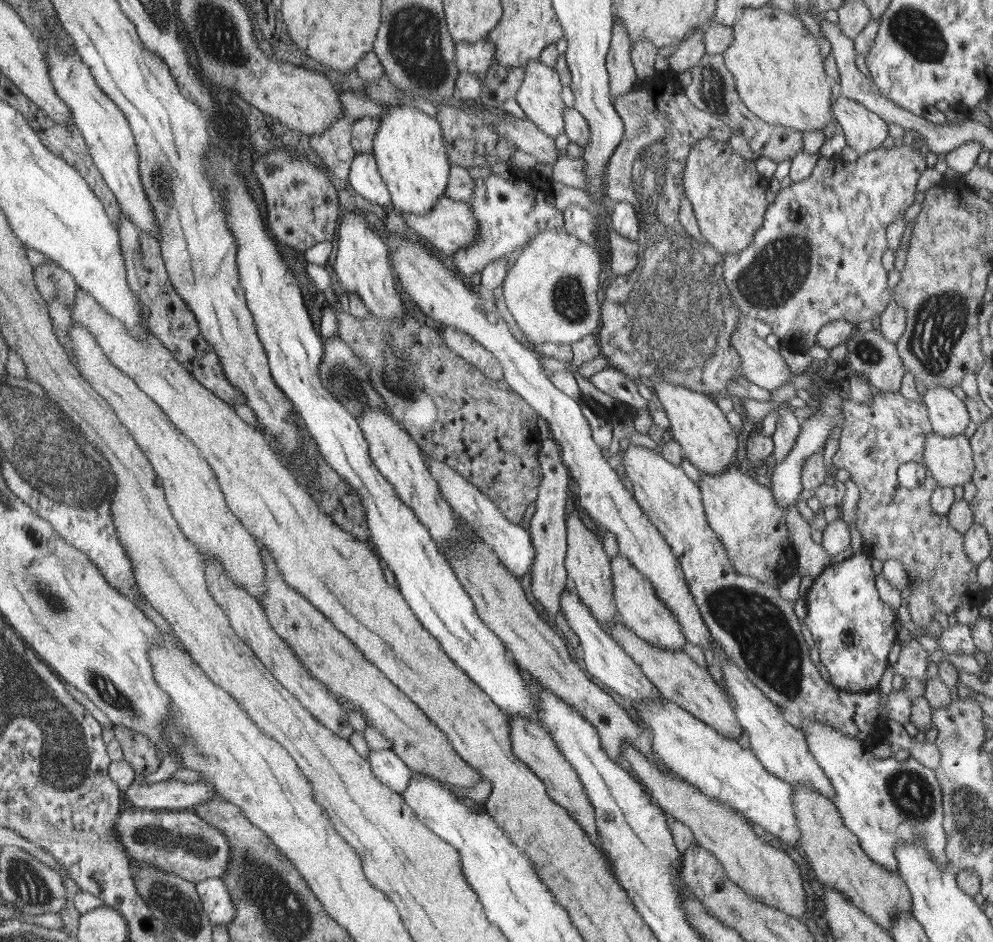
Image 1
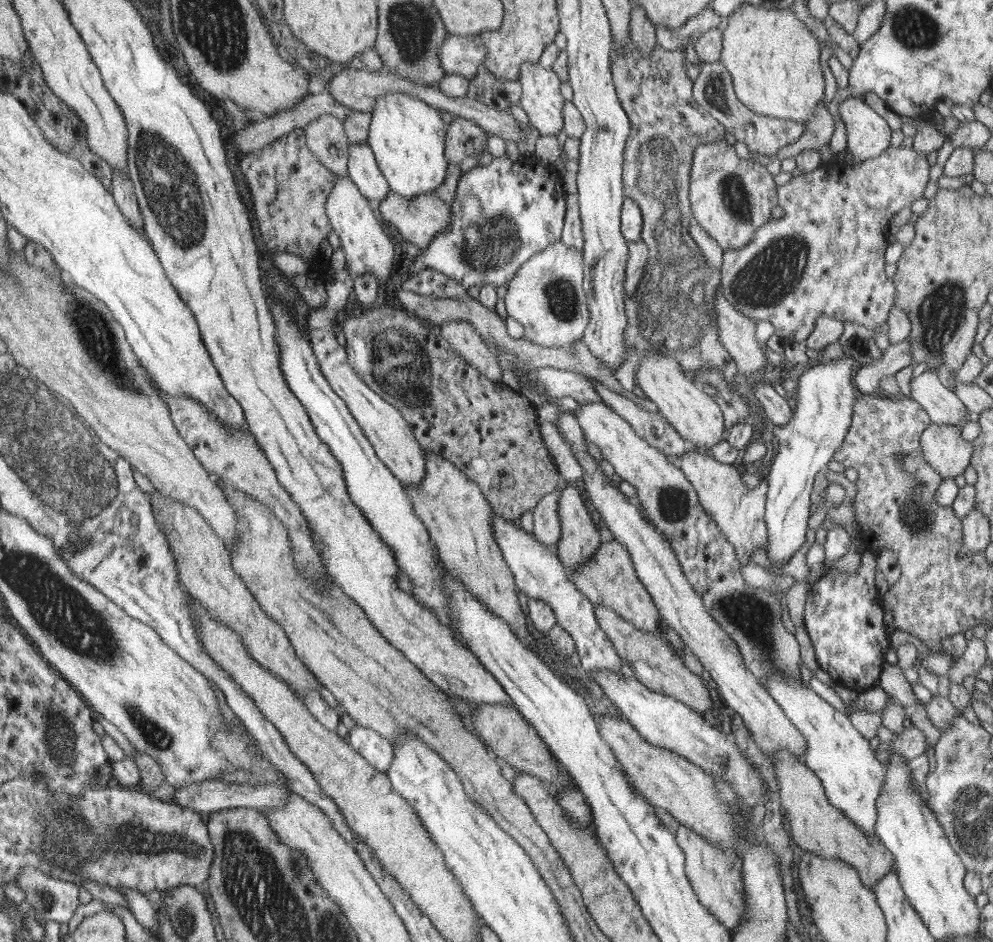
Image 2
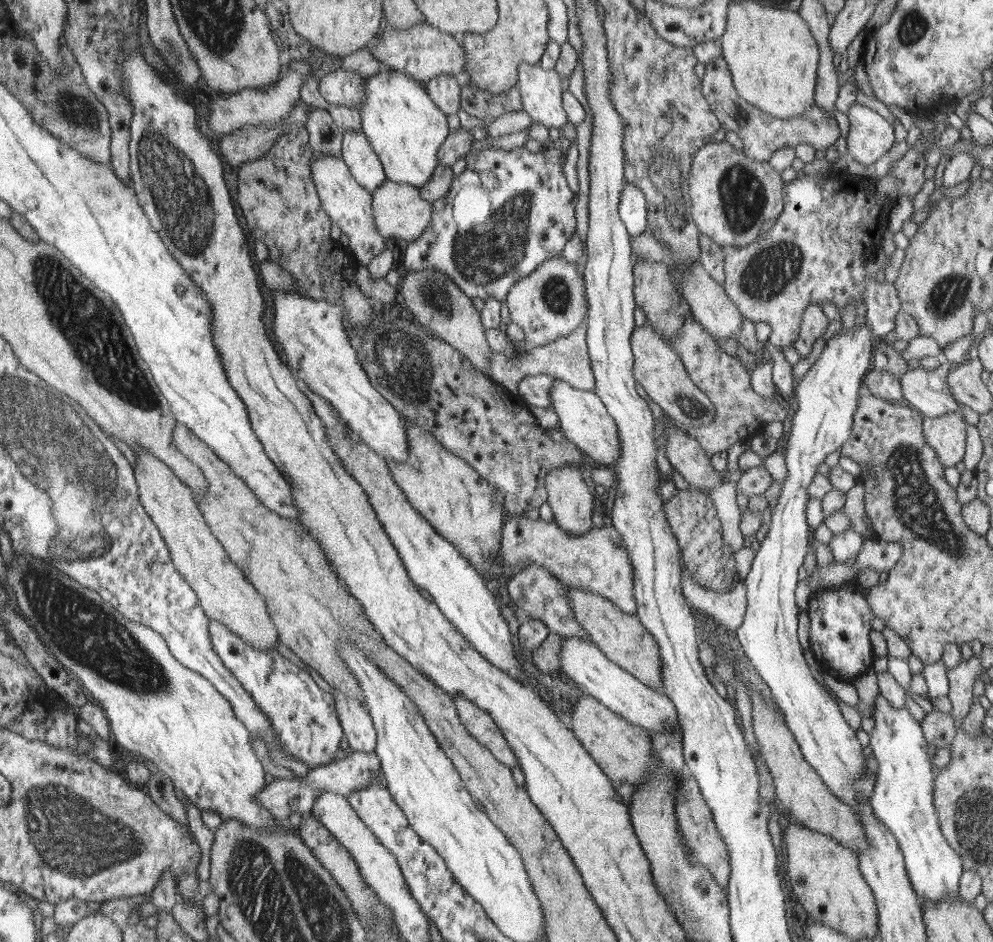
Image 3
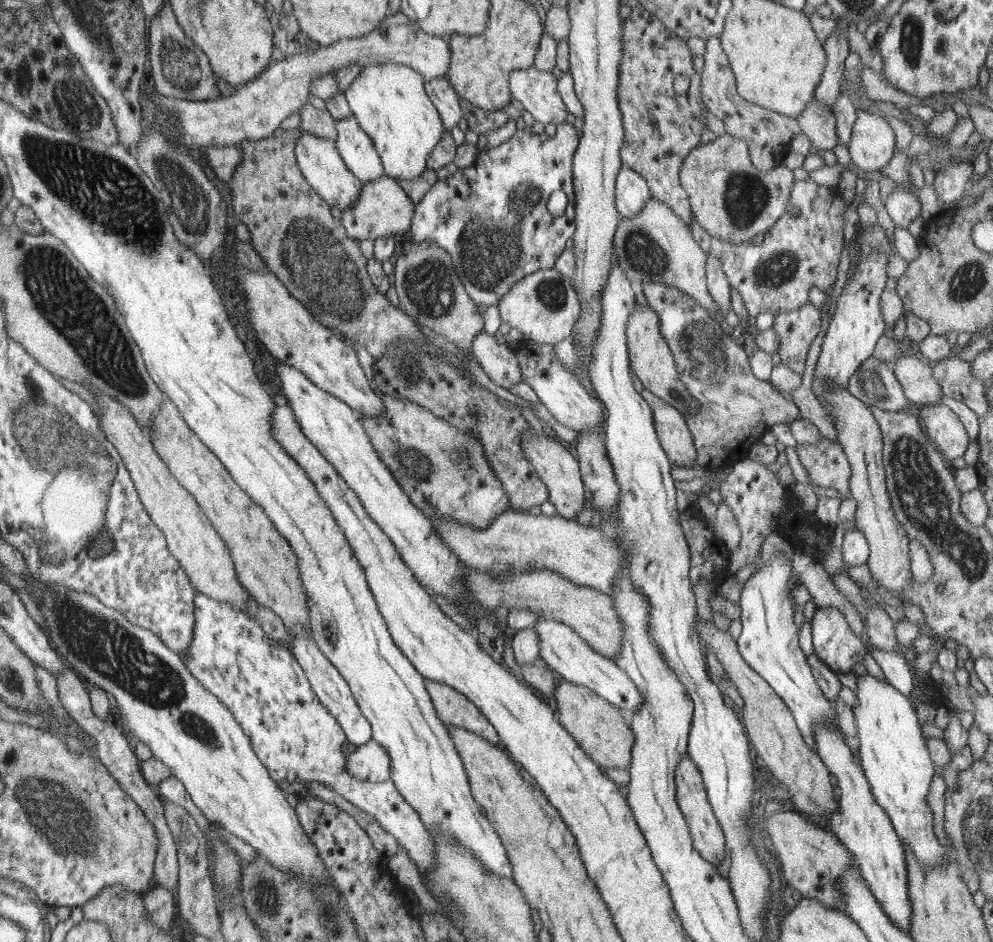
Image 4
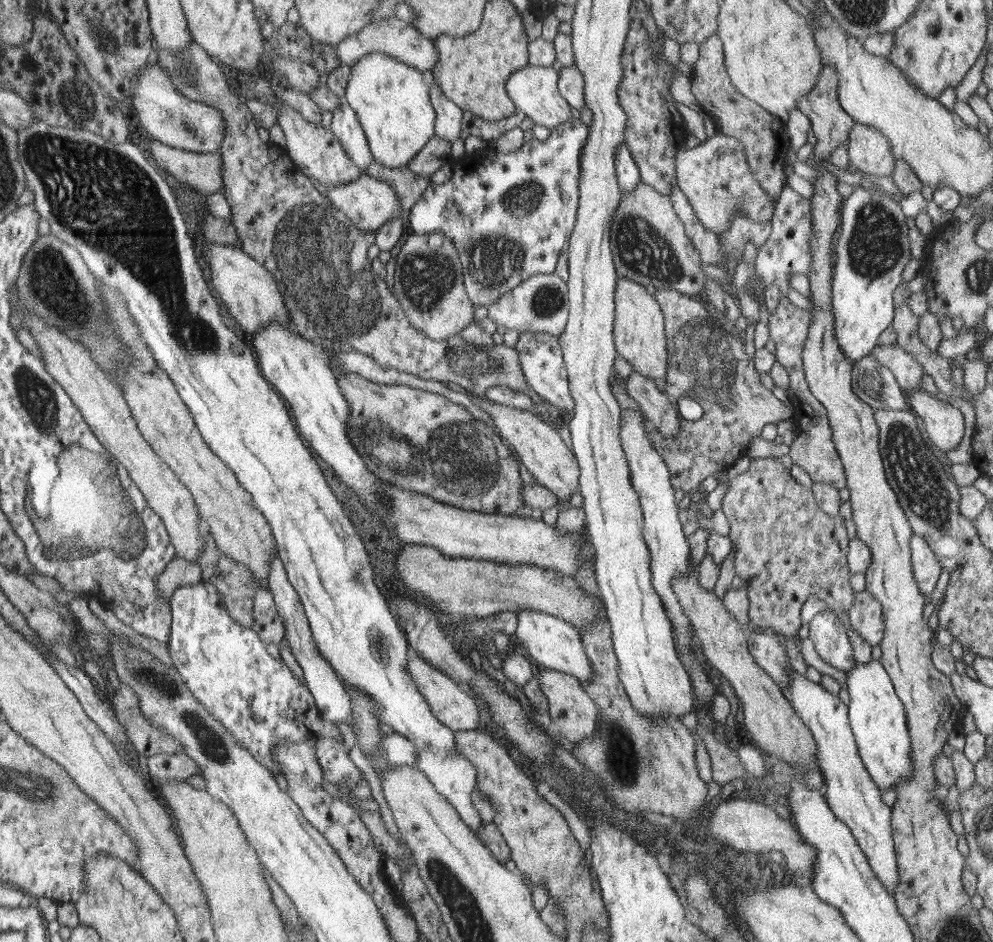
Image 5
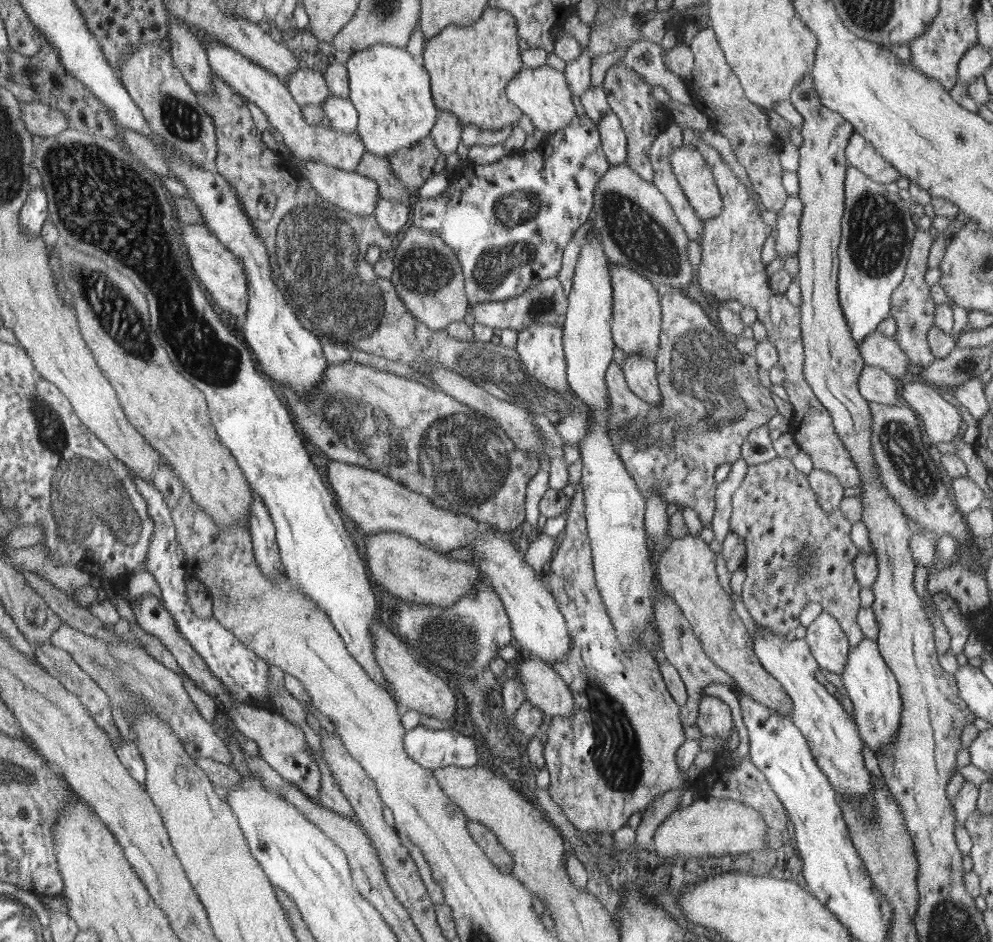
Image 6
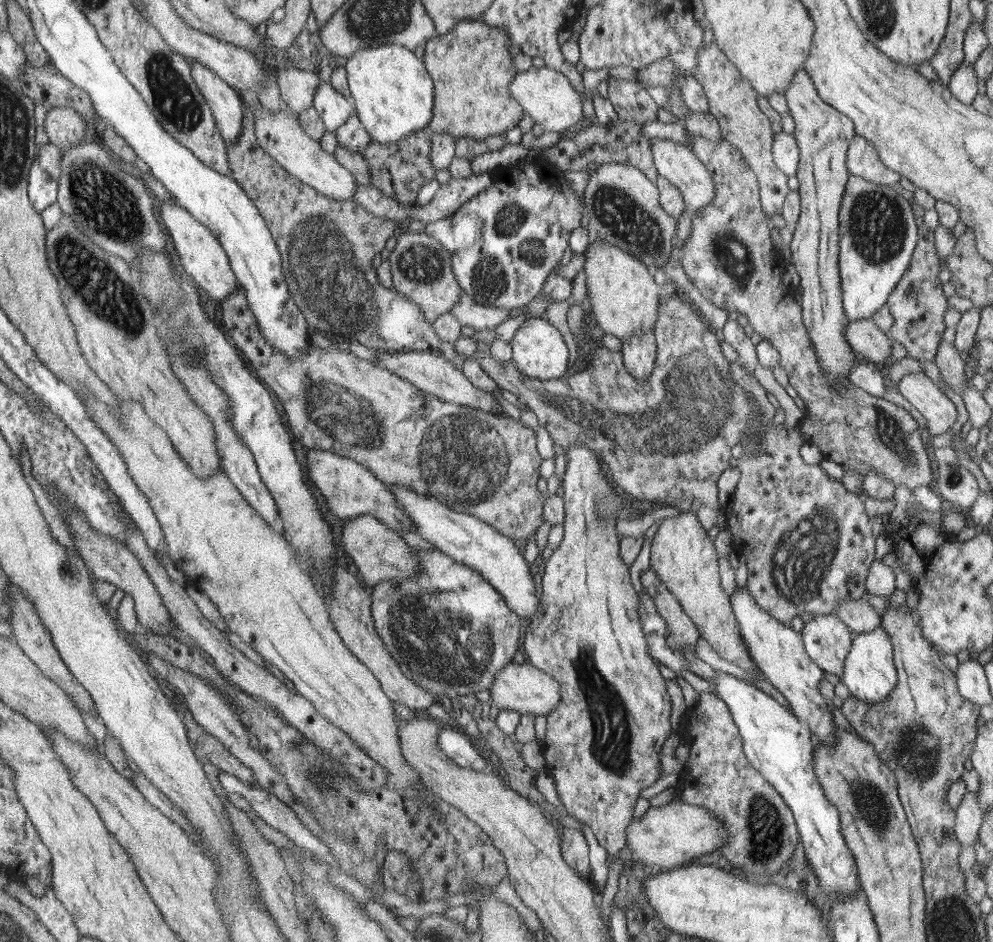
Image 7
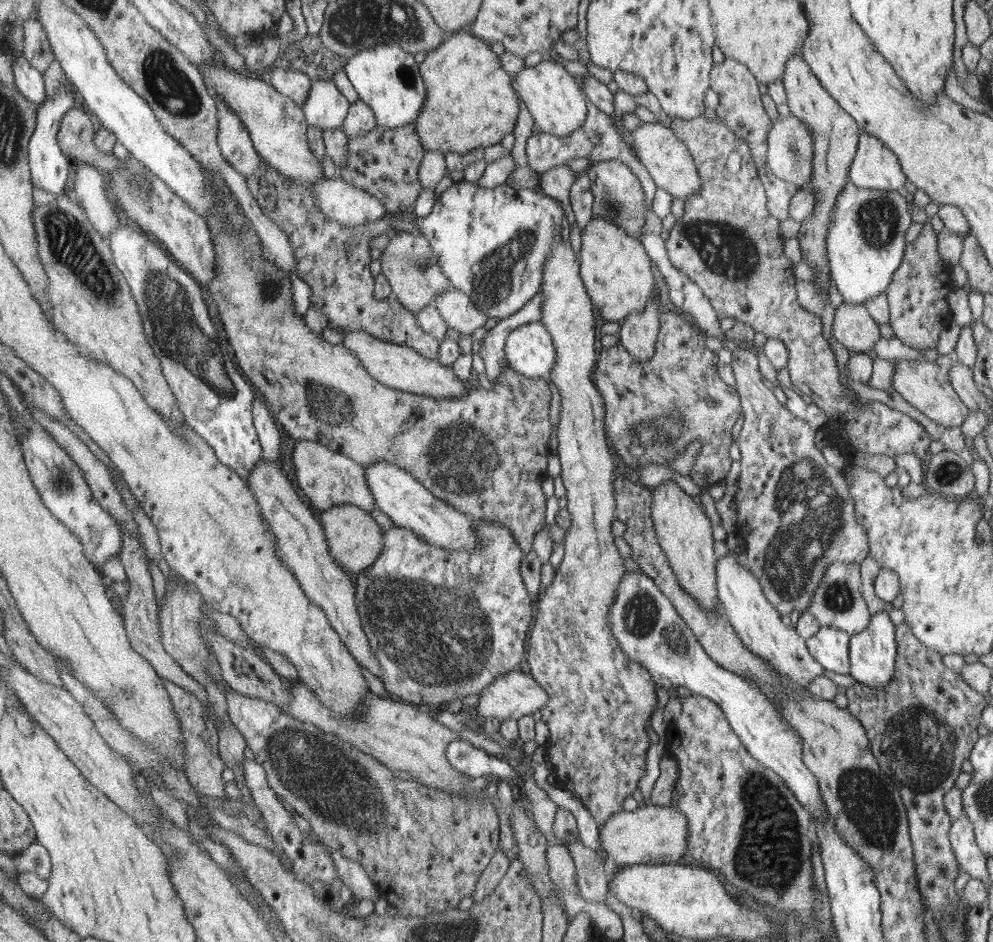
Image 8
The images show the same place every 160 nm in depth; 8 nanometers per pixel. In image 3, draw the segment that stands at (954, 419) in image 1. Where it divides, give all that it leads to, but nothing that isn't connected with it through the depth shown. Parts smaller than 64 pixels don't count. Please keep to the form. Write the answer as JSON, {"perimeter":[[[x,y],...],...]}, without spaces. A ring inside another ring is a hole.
{"perimeter":[[[945,361],[933,370],[907,369],[899,378],[902,397],[925,417],[958,412],[958,402],[950,395],[946,384],[947,373]]]}

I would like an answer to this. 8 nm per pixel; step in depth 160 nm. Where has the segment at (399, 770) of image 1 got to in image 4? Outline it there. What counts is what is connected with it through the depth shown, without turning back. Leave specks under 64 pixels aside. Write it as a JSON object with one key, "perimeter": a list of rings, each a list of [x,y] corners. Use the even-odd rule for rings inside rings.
{"perimeter":[[[301,630],[295,638],[291,638],[290,651],[305,672],[310,686],[313,688],[315,695],[318,696],[319,703],[323,704],[327,712],[334,715],[334,718],[341,724],[348,742],[358,747],[369,741],[373,737],[373,729],[369,720],[359,711],[358,704],[355,703],[354,696],[351,695],[349,684],[338,673],[338,669],[326,658],[326,655],[318,649],[313,636],[309,636]]]}

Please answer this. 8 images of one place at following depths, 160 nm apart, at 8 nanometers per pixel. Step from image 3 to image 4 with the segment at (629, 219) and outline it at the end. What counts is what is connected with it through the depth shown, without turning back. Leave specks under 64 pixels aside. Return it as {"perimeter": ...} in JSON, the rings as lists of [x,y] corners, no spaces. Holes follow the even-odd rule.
{"perimeter":[[[621,166],[614,182],[616,209],[620,218],[637,216],[645,201],[652,197],[647,180],[639,172]]]}

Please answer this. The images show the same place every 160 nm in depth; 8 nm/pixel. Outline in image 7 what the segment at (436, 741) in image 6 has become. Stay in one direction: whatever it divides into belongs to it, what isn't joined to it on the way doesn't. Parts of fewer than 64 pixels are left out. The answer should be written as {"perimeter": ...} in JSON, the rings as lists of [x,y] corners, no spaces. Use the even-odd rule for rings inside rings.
{"perimeter":[[[442,725],[438,732],[438,747],[460,767],[473,771],[485,768],[485,759],[480,750],[461,729]]]}

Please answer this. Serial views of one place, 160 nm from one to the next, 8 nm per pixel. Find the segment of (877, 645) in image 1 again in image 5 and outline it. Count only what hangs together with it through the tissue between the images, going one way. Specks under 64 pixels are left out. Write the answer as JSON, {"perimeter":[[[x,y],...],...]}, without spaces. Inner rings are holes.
{"perimeter":[[[835,612],[816,614],[809,622],[808,638],[825,664],[845,672],[854,665],[846,628]]]}

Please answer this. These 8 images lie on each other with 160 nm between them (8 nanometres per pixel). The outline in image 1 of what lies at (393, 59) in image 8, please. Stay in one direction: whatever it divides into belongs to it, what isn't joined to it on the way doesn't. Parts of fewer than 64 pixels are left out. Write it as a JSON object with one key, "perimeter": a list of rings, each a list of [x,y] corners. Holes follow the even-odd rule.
{"perimeter":[[[400,104],[383,112],[378,124],[371,154],[390,194],[390,205],[397,211],[423,216],[445,193],[447,172],[450,172],[443,150],[442,130],[435,118]]]}

